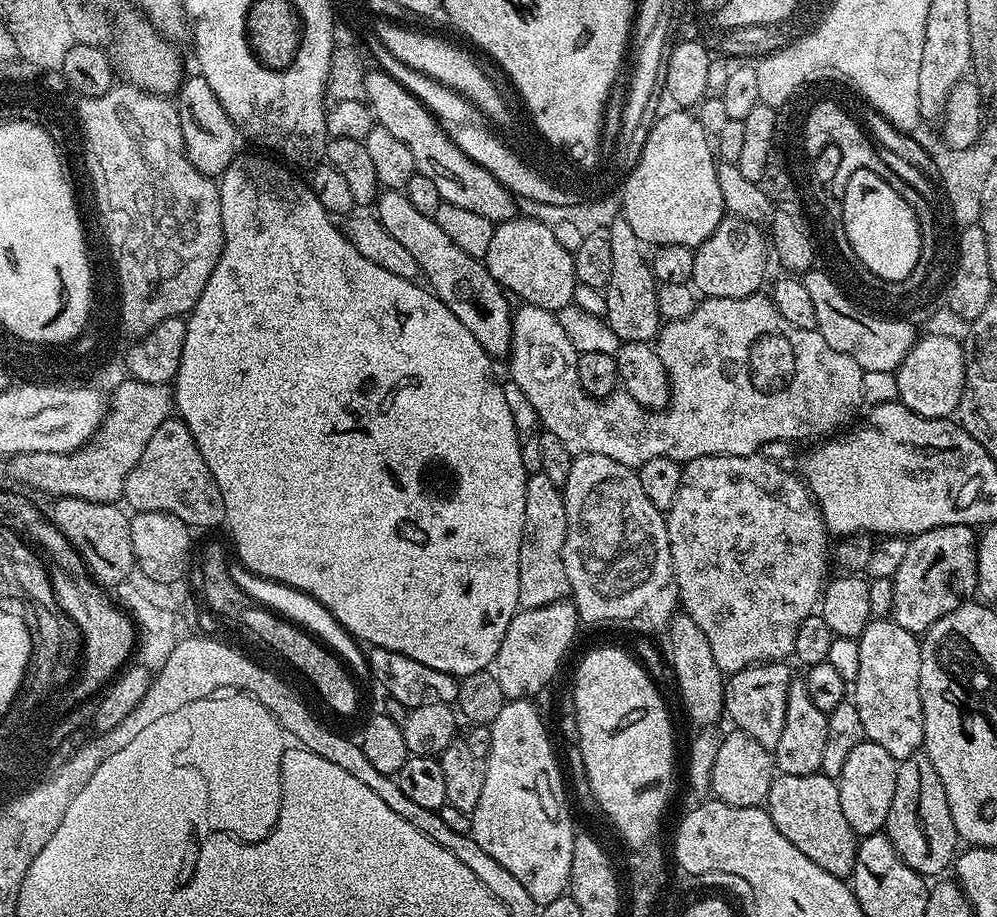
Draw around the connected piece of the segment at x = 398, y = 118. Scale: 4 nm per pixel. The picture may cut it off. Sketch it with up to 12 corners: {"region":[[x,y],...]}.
{"region":[[393,76],[364,78],[375,123],[406,142],[443,203],[494,222],[517,201]]}

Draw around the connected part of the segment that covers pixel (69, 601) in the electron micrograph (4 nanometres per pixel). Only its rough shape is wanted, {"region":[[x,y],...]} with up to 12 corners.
{"region":[[51,570],[56,607],[89,642],[78,691],[95,697],[133,659],[137,630],[103,591]]}

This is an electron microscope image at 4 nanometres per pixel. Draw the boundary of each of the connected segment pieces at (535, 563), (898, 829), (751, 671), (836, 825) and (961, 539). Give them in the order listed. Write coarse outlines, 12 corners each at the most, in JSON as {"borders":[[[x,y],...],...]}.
{"borders":[[[526,482],[520,608],[565,599],[562,488]],[[923,751],[899,761],[883,831],[925,878],[953,867],[958,837]],[[751,664],[724,682],[724,711],[775,750],[794,673]],[[777,775],[766,810],[810,862],[847,881],[858,837],[833,777]],[[978,532],[908,540],[891,619],[923,634],[977,591]]]}

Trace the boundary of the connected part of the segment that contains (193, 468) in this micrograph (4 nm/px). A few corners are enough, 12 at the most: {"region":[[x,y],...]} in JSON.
{"region":[[166,419],[126,478],[136,512],[196,530],[225,523],[222,494],[184,421]]}

